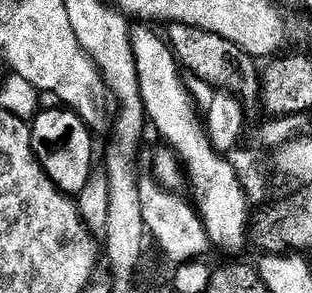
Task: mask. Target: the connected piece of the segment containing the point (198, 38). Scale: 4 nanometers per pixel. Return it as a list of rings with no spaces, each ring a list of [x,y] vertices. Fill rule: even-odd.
[[[172,23],[166,28],[165,39],[174,51],[180,68],[184,72],[192,71],[199,79],[204,79],[212,89],[222,89],[231,92],[242,100],[243,106],[248,112],[260,110],[261,107],[261,71],[253,62],[253,57],[245,53],[233,41],[225,41],[225,37],[217,37],[217,33],[202,31],[200,27],[185,25],[184,23]]]

